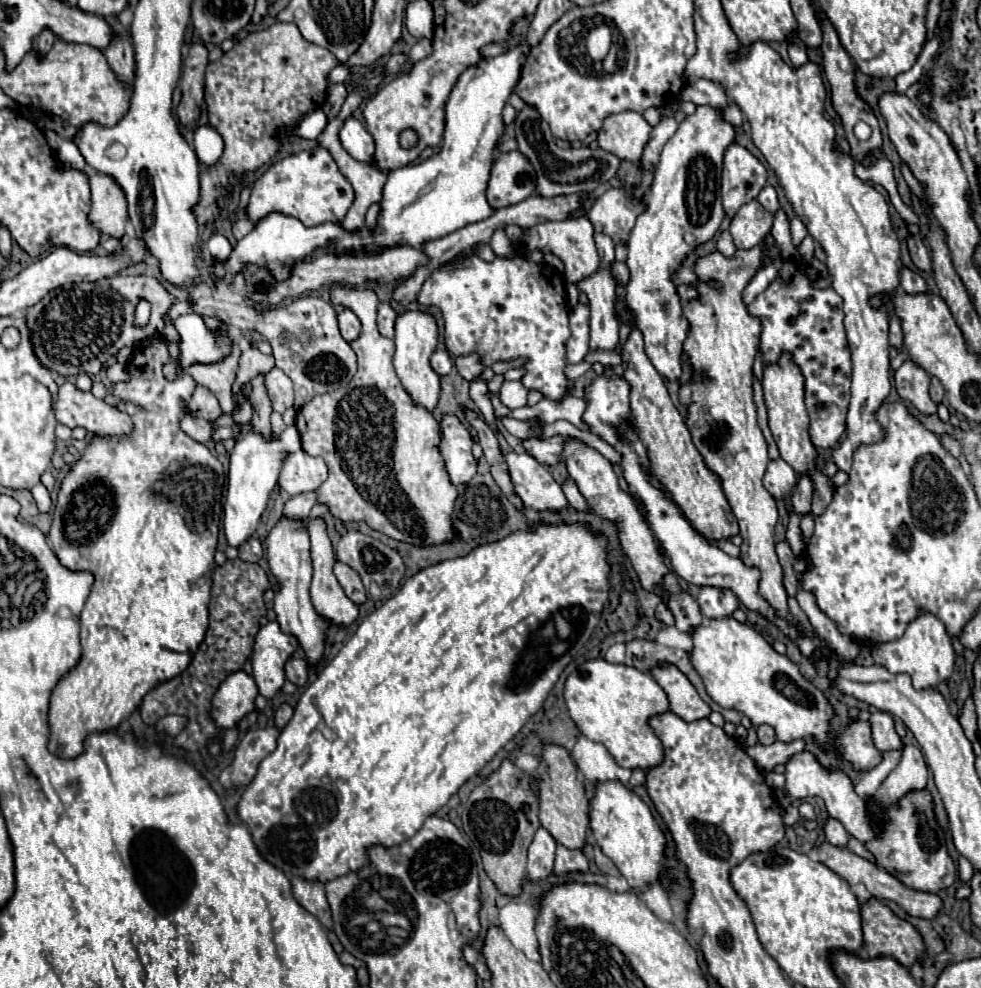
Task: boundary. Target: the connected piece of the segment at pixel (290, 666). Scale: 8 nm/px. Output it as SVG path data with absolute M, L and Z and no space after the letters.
M291 657L285 665L285 673L287 673L287 679L291 683L295 683L297 687L303 687L309 679L309 665L305 659L295 659Z

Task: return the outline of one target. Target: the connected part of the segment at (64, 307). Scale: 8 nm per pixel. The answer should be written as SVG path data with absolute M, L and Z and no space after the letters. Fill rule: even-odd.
M105 277L95 283L67 285L49 291L39 303L25 311L25 323L31 333L31 347L43 367L63 377L75 377L81 373L99 373L111 357L123 347L135 347L143 339L163 333L163 315L173 303L163 285L153 277ZM145 299L151 303L149 323L139 327L133 323L137 303Z

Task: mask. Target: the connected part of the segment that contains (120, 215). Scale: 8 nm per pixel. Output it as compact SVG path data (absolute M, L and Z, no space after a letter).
M93 195L93 207L89 213L91 223L107 235L121 239L129 221L125 195Z

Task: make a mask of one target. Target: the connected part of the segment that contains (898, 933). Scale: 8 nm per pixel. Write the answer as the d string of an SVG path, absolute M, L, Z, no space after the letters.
M871 897L867 903L861 905L861 917L863 917L863 945L867 957L871 959L891 957L907 969L911 969L913 963L919 963L921 957L925 957L925 943L919 931L911 923L899 919L889 907L881 905L877 899Z

